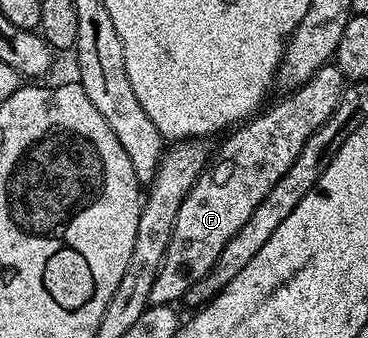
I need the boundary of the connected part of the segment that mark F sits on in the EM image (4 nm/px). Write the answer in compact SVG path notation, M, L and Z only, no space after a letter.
M328 63L316 70L308 82L283 95L286 97L279 104L259 111L229 133L226 145L216 152L212 163L200 174L192 190L188 190L188 198L180 202L160 274L156 274L156 283L152 285L151 304L173 305L181 301L186 291L212 270L212 262L220 258L220 250L228 246L228 238L252 218L252 210L264 202L268 190L288 174L288 166L296 162L300 150L304 150L304 142L328 122L347 83L337 63Z

